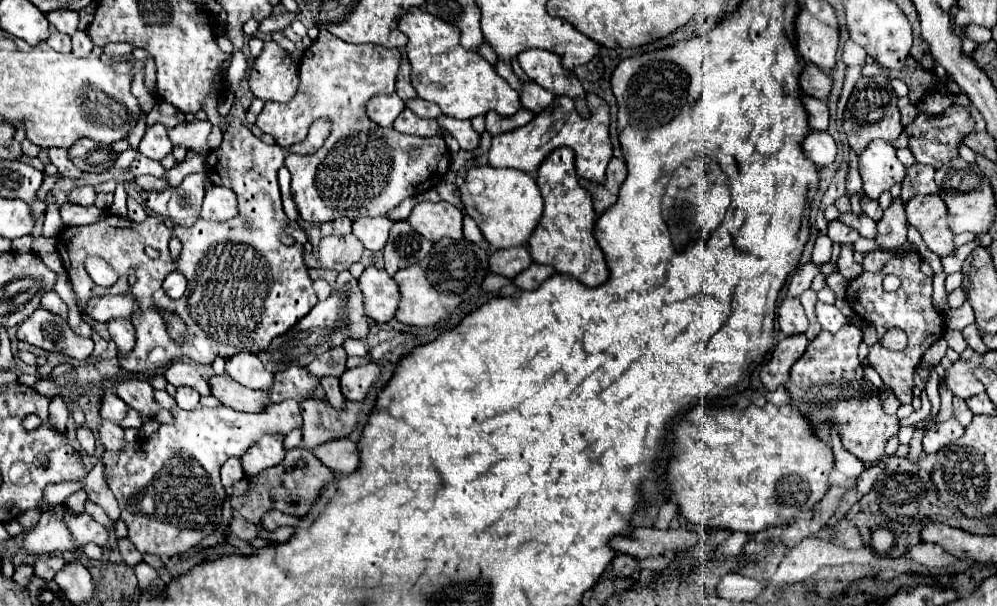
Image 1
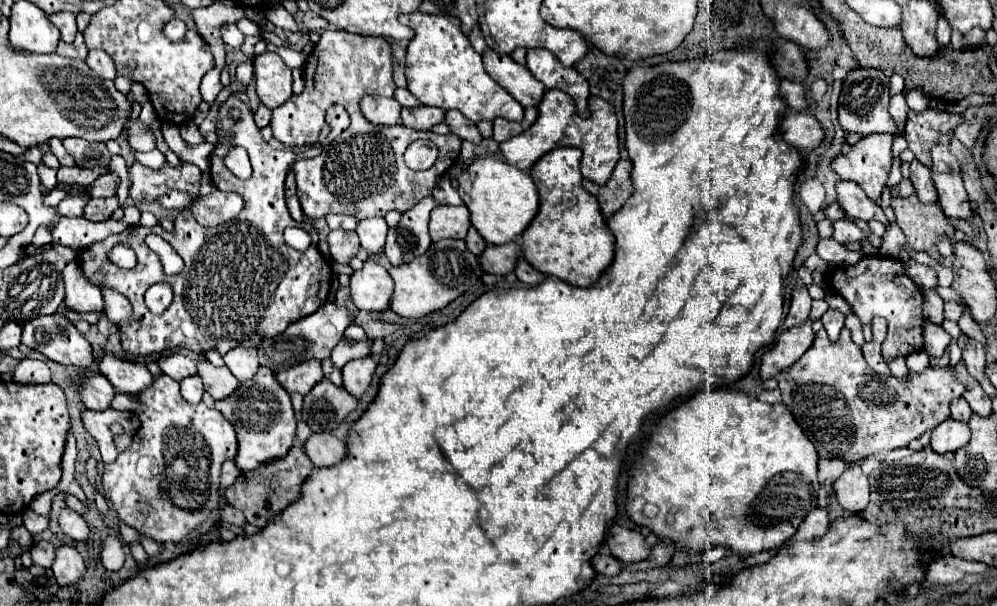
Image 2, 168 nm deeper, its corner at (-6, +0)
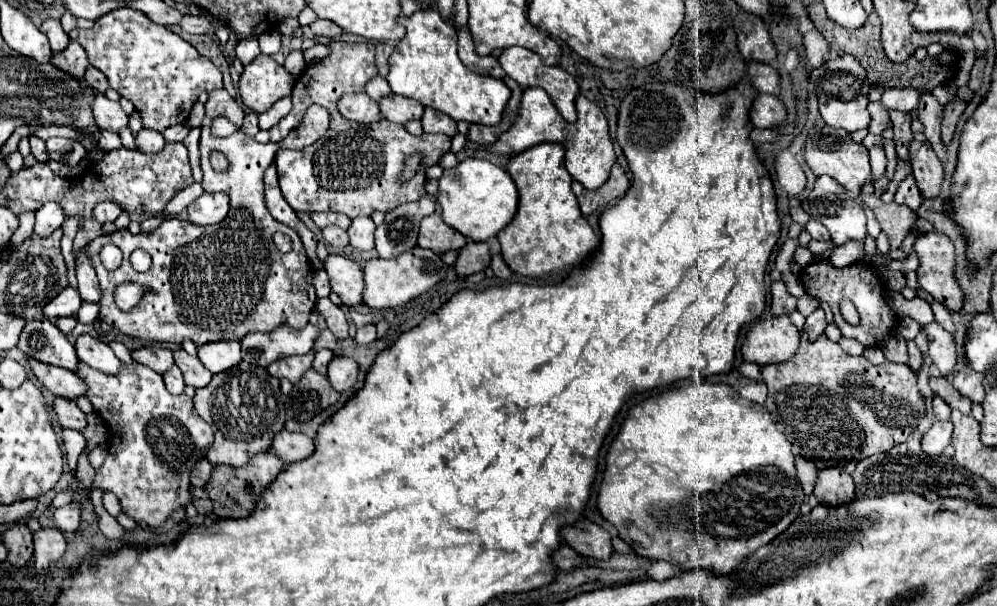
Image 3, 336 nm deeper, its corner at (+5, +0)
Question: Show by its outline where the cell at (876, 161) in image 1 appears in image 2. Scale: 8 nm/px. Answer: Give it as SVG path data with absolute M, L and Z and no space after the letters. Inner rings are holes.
M874 133L862 137L846 155L840 155L832 169L840 179L856 181L868 197L878 199L884 191L884 185L892 167L892 135Z

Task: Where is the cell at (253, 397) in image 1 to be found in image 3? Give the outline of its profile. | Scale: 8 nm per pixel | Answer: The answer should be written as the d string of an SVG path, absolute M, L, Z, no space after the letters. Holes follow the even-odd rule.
M175 345L173 347L173 359L175 359L175 365L181 369L181 373L185 377L185 385L191 385L195 389L209 385L213 373L209 369L205 369L203 363L197 357L187 355L181 347Z

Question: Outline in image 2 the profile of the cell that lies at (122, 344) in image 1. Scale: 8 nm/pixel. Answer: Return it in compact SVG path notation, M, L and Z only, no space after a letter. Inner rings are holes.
M102 289L104 299L106 299L106 307L104 307L104 315L110 319L110 323L114 323L116 327L124 327L128 325L130 317L132 317L132 305L126 297L122 297L118 291L112 289Z

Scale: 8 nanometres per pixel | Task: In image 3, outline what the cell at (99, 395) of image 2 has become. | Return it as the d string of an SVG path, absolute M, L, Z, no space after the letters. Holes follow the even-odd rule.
M27 359L27 363L33 375L41 381L41 385L49 389L53 395L65 397L65 399L75 399L75 397L85 395L87 385L73 371L67 371L63 367L51 367L37 359Z

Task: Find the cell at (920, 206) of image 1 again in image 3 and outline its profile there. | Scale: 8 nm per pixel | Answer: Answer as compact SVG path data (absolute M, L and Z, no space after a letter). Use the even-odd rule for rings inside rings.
M865 183L863 203L875 213L875 217L881 225L881 231L887 235L891 259L903 261L905 255L901 251L901 241L911 231L911 227L915 225L917 213L907 209L907 205L899 205L899 203L889 203L887 205L887 203L883 203L877 195L873 195L873 189L869 185L871 183Z

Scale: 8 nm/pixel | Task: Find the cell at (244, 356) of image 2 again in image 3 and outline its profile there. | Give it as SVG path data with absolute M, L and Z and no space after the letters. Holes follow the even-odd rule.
M211 341L197 347L197 357L211 373L221 373L241 361L241 343L239 341Z

